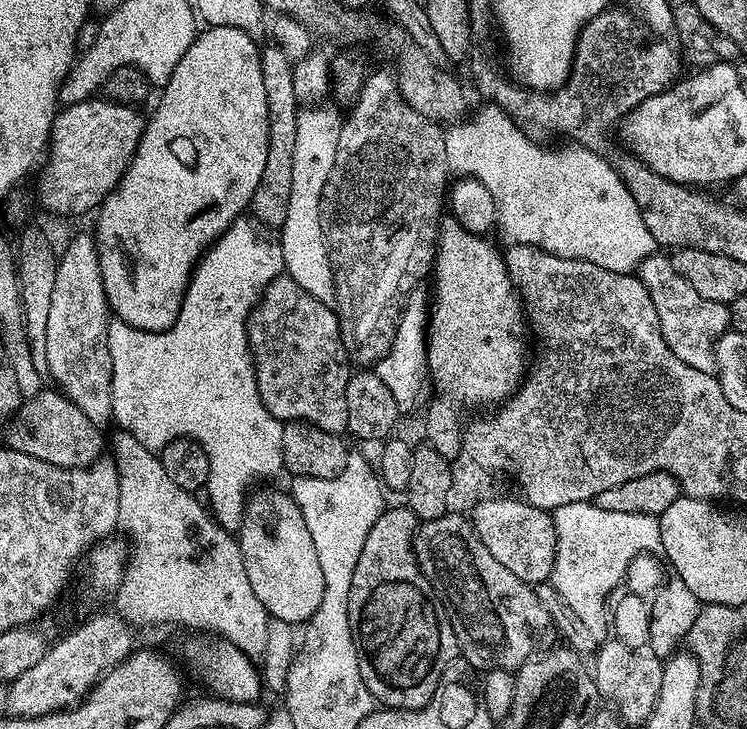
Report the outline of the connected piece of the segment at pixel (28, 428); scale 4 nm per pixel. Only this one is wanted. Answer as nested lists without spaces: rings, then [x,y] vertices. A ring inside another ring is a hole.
[[[43,390],[36,397],[30,397],[21,403],[18,415],[7,421],[8,429],[4,432],[3,443],[22,454],[30,454],[30,458],[42,458],[42,462],[50,462],[54,466],[87,468],[89,464],[101,459],[103,452],[100,451],[104,446],[106,448],[105,438],[103,440],[100,437],[101,429],[94,422],[90,422],[90,418],[86,418],[86,414],[82,414],[82,410],[78,410],[78,406],[74,406],[74,402],[70,402],[63,392],[51,391]]]

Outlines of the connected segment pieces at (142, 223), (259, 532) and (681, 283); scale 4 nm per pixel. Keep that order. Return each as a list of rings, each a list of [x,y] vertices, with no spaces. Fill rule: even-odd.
[[[230,26],[205,27],[196,37],[196,41],[182,54],[182,62],[170,74],[170,78],[162,86],[164,92],[156,104],[156,113],[147,117],[144,133],[138,142],[138,150],[126,170],[126,174],[118,182],[118,186],[104,199],[95,213],[96,249],[100,255],[102,282],[106,290],[109,309],[115,319],[126,322],[138,330],[147,332],[165,332],[180,313],[184,295],[188,289],[188,280],[201,256],[211,248],[235,220],[241,219],[249,211],[254,190],[258,190],[258,182],[262,178],[262,169],[266,166],[266,150],[268,149],[268,115],[266,114],[266,85],[262,82],[262,66],[260,65],[260,48],[252,41],[247,32]]]
[[[253,491],[246,501],[238,539],[246,578],[250,578],[250,587],[269,617],[293,626],[311,621],[324,594],[322,566],[318,566],[318,550],[314,550],[314,538],[306,530],[306,518],[291,495],[287,491]]]
[[[653,254],[646,257],[638,269],[642,286],[650,294],[650,302],[654,302],[654,310],[658,310],[658,326],[662,330],[662,338],[666,338],[666,346],[674,350],[674,355],[682,358],[686,366],[694,366],[694,370],[715,373],[716,340],[730,328],[730,308],[727,304],[710,302],[710,298],[702,298],[666,255]]]

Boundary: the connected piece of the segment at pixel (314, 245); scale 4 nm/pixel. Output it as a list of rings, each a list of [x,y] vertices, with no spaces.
[[[316,106],[316,116],[307,116],[301,111],[298,118],[298,146],[294,146],[294,178],[290,189],[290,207],[286,210],[286,222],[279,225],[278,239],[284,272],[290,279],[320,303],[335,305],[336,288],[332,263],[328,257],[328,243],[320,228],[320,199],[334,166],[334,154],[338,150],[340,128],[332,128],[332,116],[320,116]]]

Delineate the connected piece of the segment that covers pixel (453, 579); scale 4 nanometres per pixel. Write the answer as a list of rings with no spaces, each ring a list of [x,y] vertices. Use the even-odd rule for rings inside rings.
[[[449,514],[423,521],[414,541],[416,564],[435,587],[456,635],[463,659],[477,670],[504,668],[515,673],[541,647],[540,639],[553,627],[554,618],[536,599],[533,585],[510,574],[472,529],[467,515]]]

